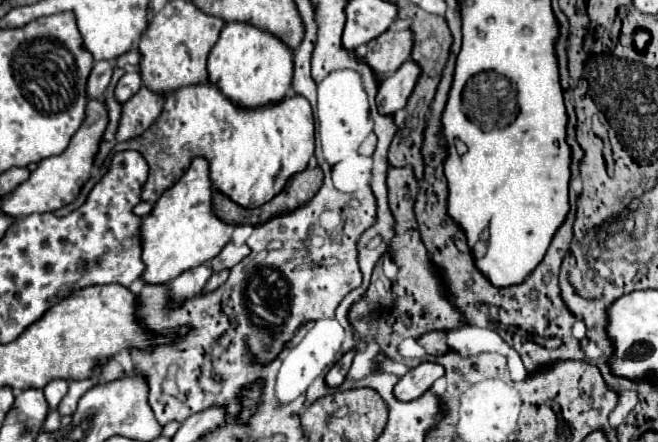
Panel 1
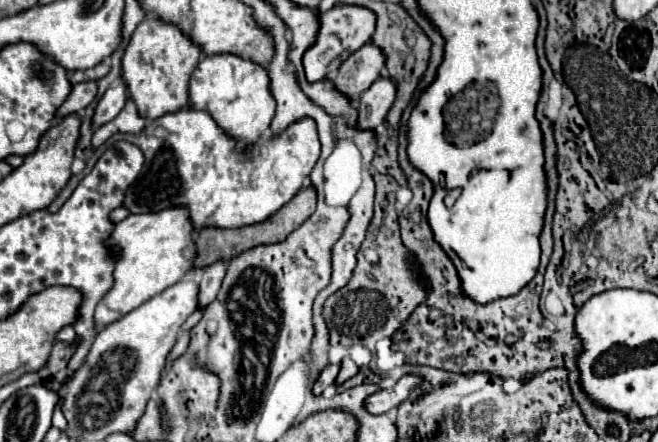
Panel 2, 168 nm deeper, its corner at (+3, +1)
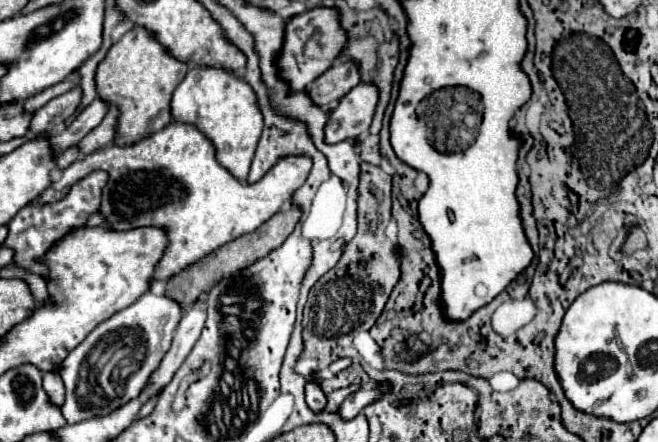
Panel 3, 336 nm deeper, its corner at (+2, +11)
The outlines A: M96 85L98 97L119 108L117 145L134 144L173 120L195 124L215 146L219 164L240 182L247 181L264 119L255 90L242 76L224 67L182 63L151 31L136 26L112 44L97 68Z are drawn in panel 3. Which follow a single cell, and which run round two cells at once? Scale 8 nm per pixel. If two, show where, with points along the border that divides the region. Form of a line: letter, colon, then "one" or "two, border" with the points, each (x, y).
A: two, border (189, 65), (185, 75), (172, 91), (170, 113), (173, 119)

